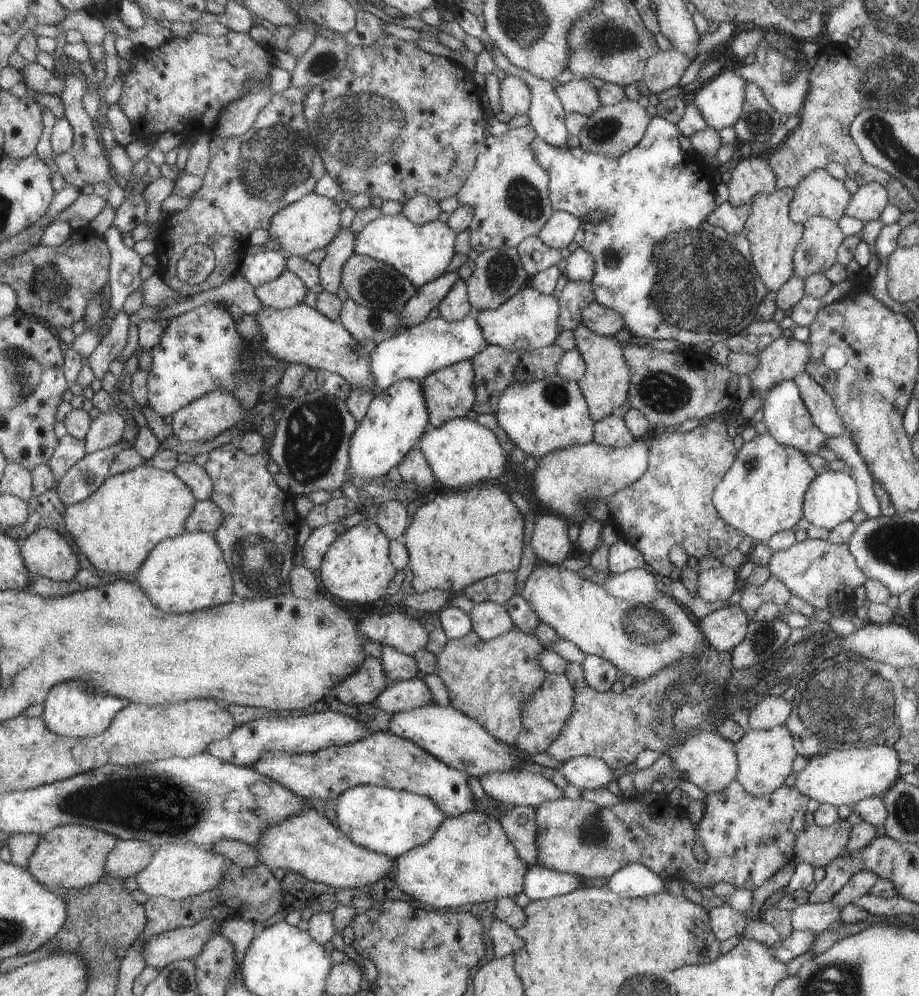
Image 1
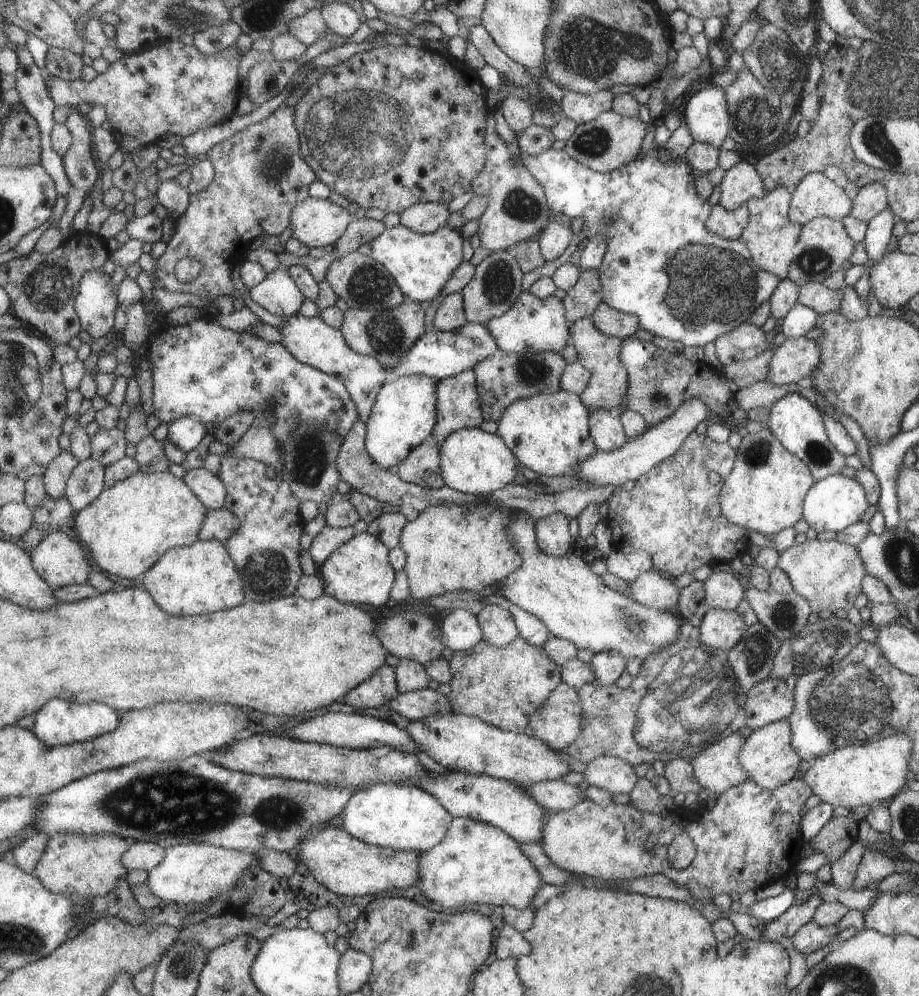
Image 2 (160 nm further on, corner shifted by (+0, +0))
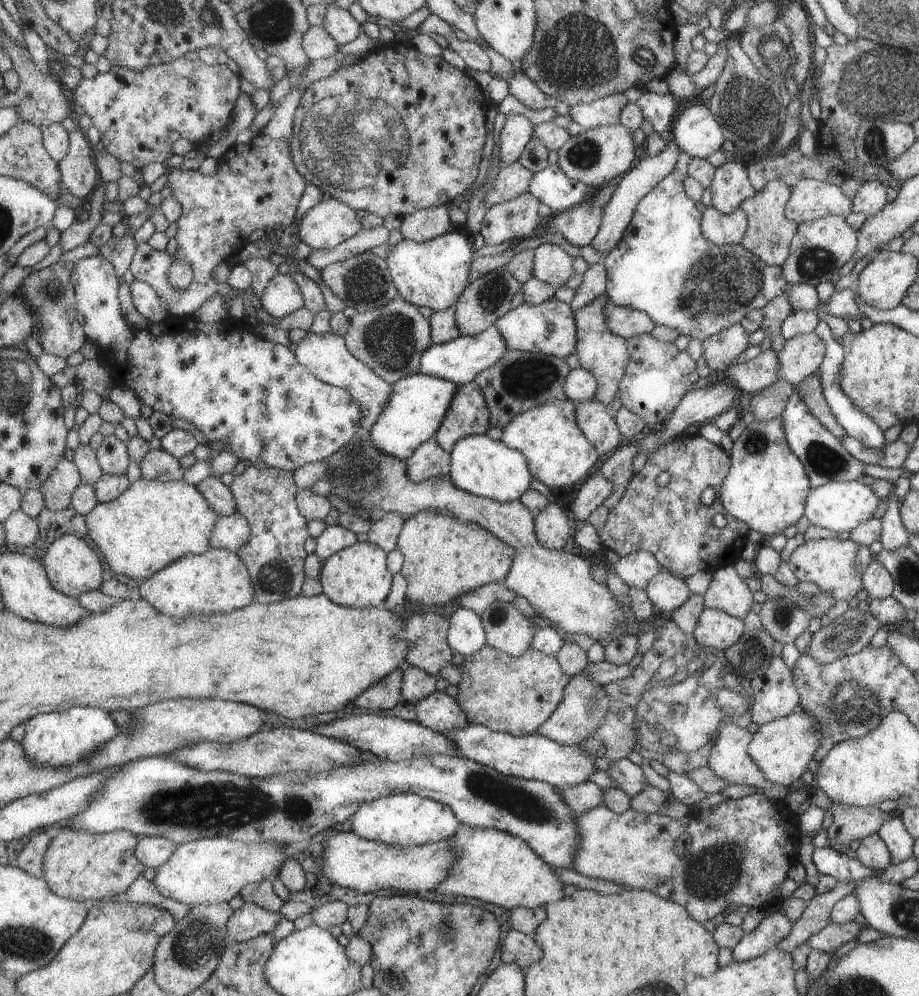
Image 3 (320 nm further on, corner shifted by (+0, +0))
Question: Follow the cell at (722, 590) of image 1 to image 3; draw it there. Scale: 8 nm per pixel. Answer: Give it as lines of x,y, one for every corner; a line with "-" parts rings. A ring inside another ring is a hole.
716,572
711,574
712,581
703,594
704,608
719,609
738,619
745,618
751,606
751,590
737,576
731,580
731,584
717,582

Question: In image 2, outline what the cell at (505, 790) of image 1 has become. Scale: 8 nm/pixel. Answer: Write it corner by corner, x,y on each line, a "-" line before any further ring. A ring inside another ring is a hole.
560,778
541,781
524,788
524,790
546,810
547,814
569,810
584,798
583,792
575,785
565,783

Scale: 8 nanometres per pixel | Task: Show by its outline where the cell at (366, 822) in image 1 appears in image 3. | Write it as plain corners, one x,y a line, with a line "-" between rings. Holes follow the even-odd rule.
393,793
364,802
349,819
351,819
351,832
355,836
402,847
450,839
460,824
449,805
413,793

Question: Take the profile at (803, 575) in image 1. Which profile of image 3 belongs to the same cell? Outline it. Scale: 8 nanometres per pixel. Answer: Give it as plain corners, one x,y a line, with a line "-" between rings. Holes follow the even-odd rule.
850,538
838,539
806,539
799,545
787,560
789,568
798,581
815,584
822,591
828,592
837,602
848,602
863,587
863,572
872,557
868,547
855,544

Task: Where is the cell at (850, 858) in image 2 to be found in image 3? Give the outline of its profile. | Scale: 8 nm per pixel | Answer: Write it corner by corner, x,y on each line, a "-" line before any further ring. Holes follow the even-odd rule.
837,882
830,891
822,895
815,894
806,904
800,918
792,923
787,936
774,947
790,954
799,943
806,942
812,934
819,932
830,921
833,905
852,892
854,883

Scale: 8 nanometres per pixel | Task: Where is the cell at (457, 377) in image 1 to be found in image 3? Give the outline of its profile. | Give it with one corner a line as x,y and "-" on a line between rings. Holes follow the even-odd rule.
474,380
459,385
433,438
446,453
450,453
453,446
466,436
485,435
491,427
488,423
490,415
480,386

